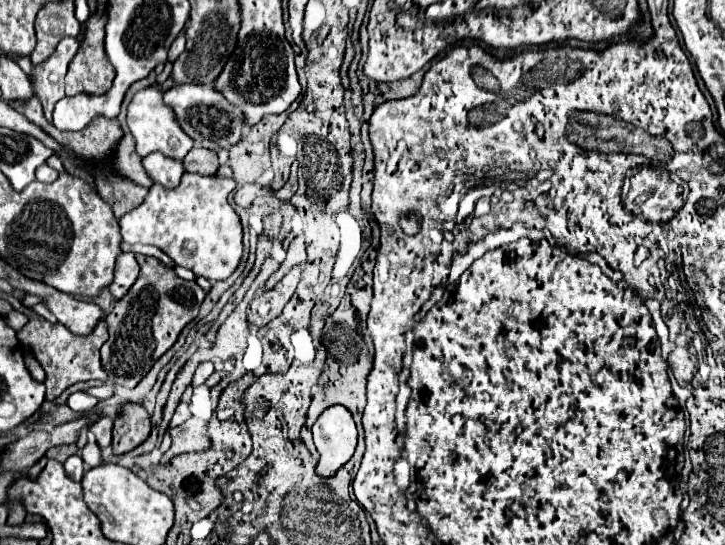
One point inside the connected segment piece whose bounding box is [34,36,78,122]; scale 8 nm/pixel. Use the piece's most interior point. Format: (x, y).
(49, 76)

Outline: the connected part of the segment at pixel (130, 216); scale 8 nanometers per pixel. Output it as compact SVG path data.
M184 174L180 184L174 190L168 190L159 184L153 184L142 204L128 212L120 220L122 240L128 244L152 244L168 254L178 266L192 270L196 276L208 280L226 280L242 258L242 224L234 208L228 204L228 194L234 190L232 178Z

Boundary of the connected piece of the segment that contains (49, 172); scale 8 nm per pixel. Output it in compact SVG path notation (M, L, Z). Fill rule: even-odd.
M40 166L38 170L36 170L36 180L40 180L40 182L46 182L46 184L50 184L50 182L54 182L58 178L58 172L54 170L54 168L50 168L50 166Z

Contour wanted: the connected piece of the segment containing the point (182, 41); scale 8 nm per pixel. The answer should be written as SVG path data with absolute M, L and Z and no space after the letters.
M182 30L182 34L178 34L178 38L172 42L172 46L170 46L170 52L168 52L168 60L170 62L174 62L180 54L182 54L182 50L184 50L184 46L186 46L186 34L184 34L184 30Z

